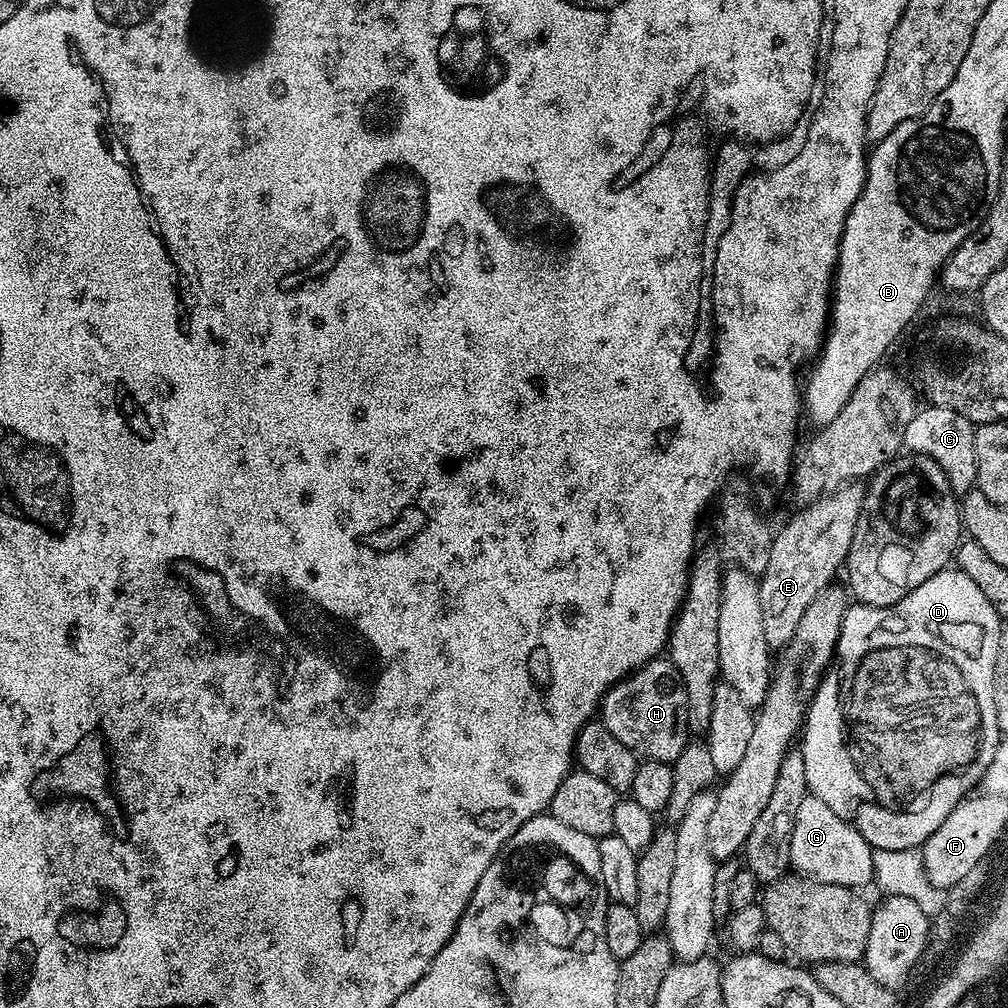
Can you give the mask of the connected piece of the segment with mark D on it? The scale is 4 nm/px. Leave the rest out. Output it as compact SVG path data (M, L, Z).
M949 566L944 571L934 574L922 586L915 588L906 598L902 598L897 604L891 604L885 608L870 606L869 604L853 603L848 609L842 622L840 637L836 643L834 657L834 669L825 671L816 691L810 697L810 703L806 708L804 727L802 729L802 751L806 762L806 782L811 795L822 798L838 818L842 818L866 842L876 850L910 850L919 849L946 822L946 818L959 806L981 783L987 772L990 762L993 762L995 752L998 750L1002 733L998 726L998 714L996 713L996 655L1000 649L1000 633L1002 621L1000 615L986 602L986 594L974 586L974 581L966 578L966 574Z

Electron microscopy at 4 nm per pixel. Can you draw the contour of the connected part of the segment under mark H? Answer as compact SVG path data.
M667 658L649 660L637 672L619 680L604 695L598 709L598 716L604 728L610 730L610 734L614 734L614 738L618 738L618 742L622 742L622 746L626 746L640 758L657 760L663 764L672 764L682 754L684 747L690 743L686 690L684 689L684 683L680 681L680 671Z

